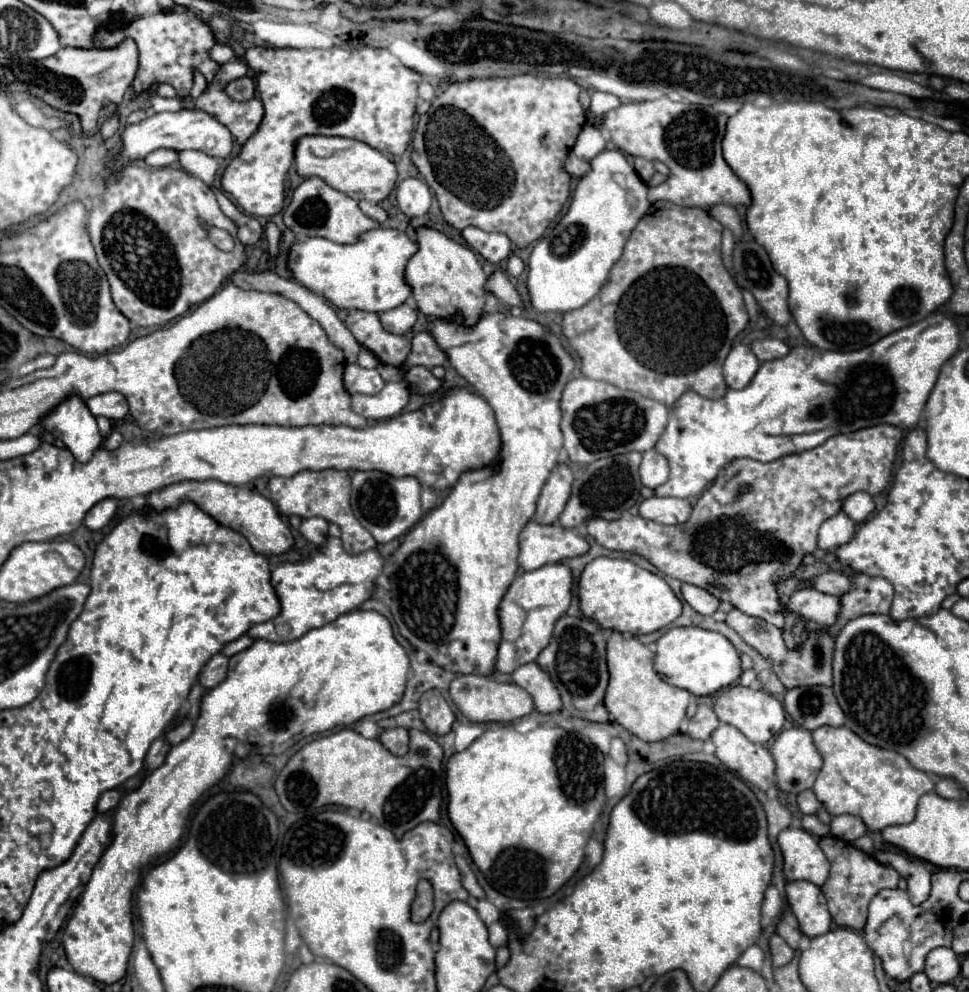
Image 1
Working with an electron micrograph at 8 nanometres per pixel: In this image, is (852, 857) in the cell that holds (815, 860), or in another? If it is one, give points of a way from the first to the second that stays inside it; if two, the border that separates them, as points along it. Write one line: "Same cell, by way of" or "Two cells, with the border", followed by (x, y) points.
Two cells, with the border (819, 839), (820, 848), (824, 851), (826, 858), (830, 861), (831, 864), (829, 876), (827, 877), (826, 883), (821, 887)

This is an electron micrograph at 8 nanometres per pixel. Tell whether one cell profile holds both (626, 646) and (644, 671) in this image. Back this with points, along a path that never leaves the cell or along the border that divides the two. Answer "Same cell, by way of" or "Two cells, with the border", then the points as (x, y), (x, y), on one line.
Same cell, by way of (639, 670)

